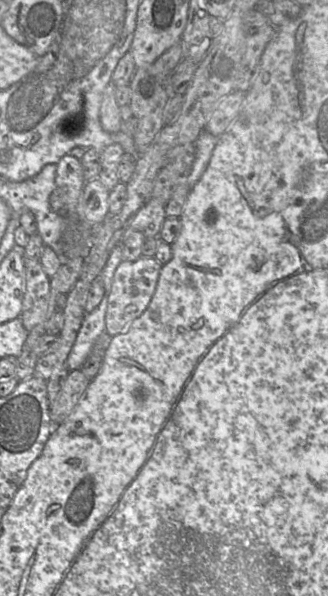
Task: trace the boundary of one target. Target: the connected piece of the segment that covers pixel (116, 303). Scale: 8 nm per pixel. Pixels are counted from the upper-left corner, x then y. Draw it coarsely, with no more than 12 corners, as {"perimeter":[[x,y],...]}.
{"perimeter":[[123,260],[112,281],[107,340],[148,308],[162,265]]}

